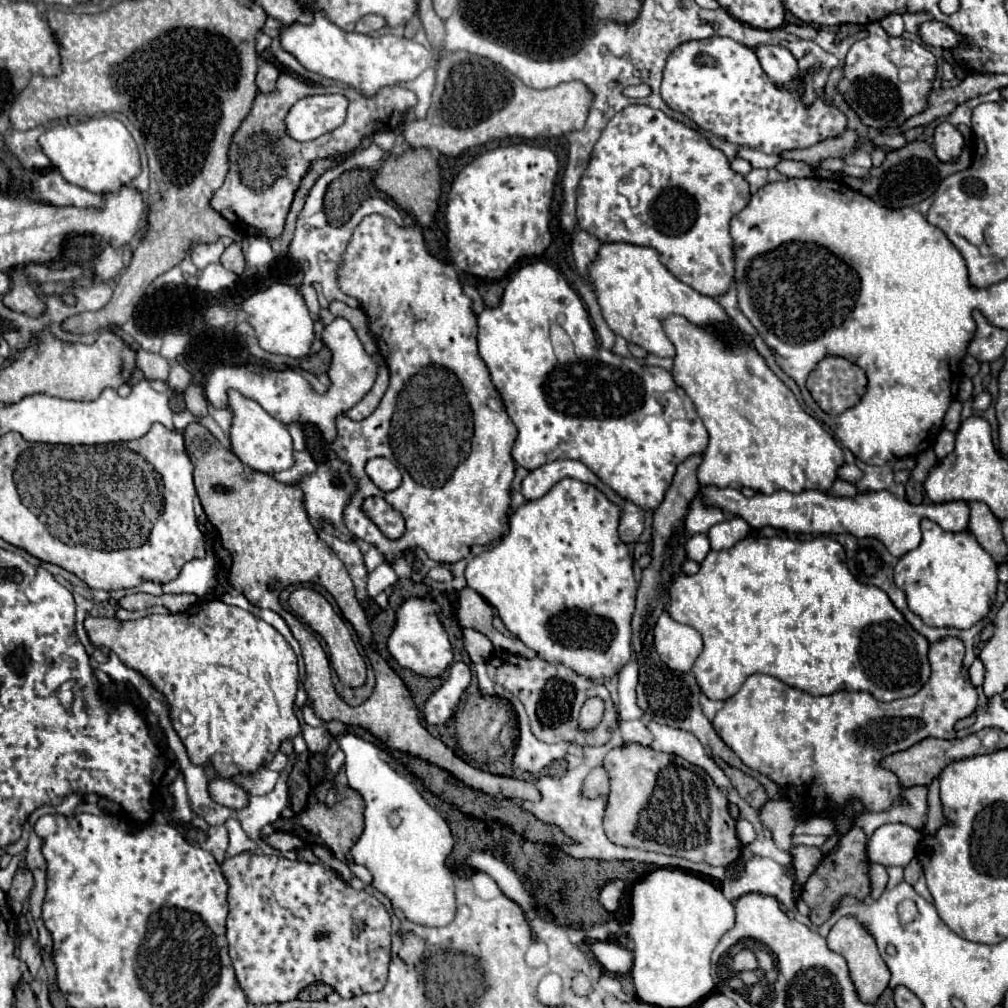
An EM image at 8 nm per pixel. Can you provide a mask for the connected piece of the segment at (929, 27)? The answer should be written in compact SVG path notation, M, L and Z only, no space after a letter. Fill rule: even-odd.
M925 21L919 25L919 37L923 39L923 43L933 45L933 47L943 47L943 49L953 49L961 37L957 37L957 33L947 27L941 21Z

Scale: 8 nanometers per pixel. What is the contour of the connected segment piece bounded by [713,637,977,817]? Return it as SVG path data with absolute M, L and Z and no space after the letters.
M945 637L931 643L929 665L933 671L929 681L921 687L919 693L905 699L895 699L891 703L877 701L865 691L837 691L833 695L813 697L781 683L771 675L751 675L743 683L743 687L717 711L713 727L725 741L725 745L735 751L749 769L769 777L785 791L801 817L818 813L831 805L839 807L839 811L843 811L845 815L857 815L853 813L855 801L863 803L863 811L881 813L899 803L903 795L901 781L897 779L897 775L893 775L893 771L881 767L881 759L897 751L905 751L925 737L953 739L953 725L977 709L977 691L973 683L963 675L963 655L965 647L957 637Z

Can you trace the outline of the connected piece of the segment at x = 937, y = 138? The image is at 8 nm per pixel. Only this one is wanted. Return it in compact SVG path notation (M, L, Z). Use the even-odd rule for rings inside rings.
M939 123L937 129L934 129L932 146L937 157L945 163L959 159L963 151L963 143L965 143L963 135L951 123Z

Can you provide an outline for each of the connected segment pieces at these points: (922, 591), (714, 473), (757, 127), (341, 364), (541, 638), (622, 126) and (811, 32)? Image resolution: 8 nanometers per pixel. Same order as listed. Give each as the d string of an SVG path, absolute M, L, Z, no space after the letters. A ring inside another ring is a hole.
M921 521L923 541L895 565L895 585L905 591L909 609L935 627L969 629L991 611L997 591L997 563L969 531L949 533L937 523Z
M669 315L667 319L663 319L665 335L677 349L671 375L675 383L691 397L697 415L709 431L709 445L703 455L703 463L697 469L699 483L713 483L717 487L733 489L751 487L765 495L781 489L789 493L801 493L807 489L829 491L837 479L837 467L845 463L841 447L811 415L803 411L791 389L767 367L765 359L749 341L737 339L729 343L729 337L737 333L733 323L719 327L717 331L715 327L701 327L681 315Z
M713 37L713 39L693 39L689 43L681 43L675 47L663 69L661 97L669 109L687 115L695 121L703 131L717 135L735 145L745 145L759 149L763 153L779 155L785 149L805 149L813 147L829 137L837 137L847 129L845 113L831 103L825 93L817 95L811 105L803 103L803 87L779 87L775 85L763 71L753 49L729 39L729 37Z
M337 317L333 323L323 327L321 333L323 343L331 349L331 367L329 367L329 381L331 387L327 393L317 395L311 391L309 383L303 381L303 377L293 371L293 369L269 369L261 365L245 365L245 367L215 367L207 375L205 381L205 397L215 405L215 407L227 407L227 389L237 389L245 397L255 399L271 417L275 417L281 423L291 423L291 421L301 421L301 423L313 423L317 425L327 441L333 441L337 435L335 429L335 417L351 409L355 403L359 403L365 393L373 387L375 375L377 375L377 359L369 357L357 339L351 323L347 319Z
M561 479L541 499L525 501L509 517L509 531L507 531L507 535L503 535L501 541L493 549L475 555L467 563L467 569L465 569L467 585L471 589L475 589L491 607L495 607L499 617L503 619L505 627L511 633L515 633L529 649L537 651L537 655L541 659L547 659L547 661L553 661L553 663L559 661L559 663L571 667L575 673L585 675L589 679L597 681L597 683L603 683L603 679L609 679L615 673L619 673L625 667L625 663L629 661L629 655L631 655L631 625L629 623L631 623L631 615L635 611L635 591L637 591L637 581L633 577L633 563L629 559L629 549L627 549L627 545L617 535L617 523L619 523L619 507L613 505L599 489L595 489L593 485L581 483L577 479Z
M631 105L619 111L603 129L593 147L589 167L585 169L577 189L577 223L581 229L595 235L599 241L625 241L635 245L653 247L661 263L685 285L701 295L717 297L727 291L733 281L733 239L729 237L729 221L749 203L749 183L743 175L729 167L727 157L709 145L709 141L695 129L673 121L663 111L647 105ZM647 167L651 177L639 191L639 203L629 207L629 201L619 195L617 185L627 181L631 171Z
M785 25L785 31L787 33L793 33L795 37L801 37L801 39L815 39L817 37L817 29L811 27L811 25Z

